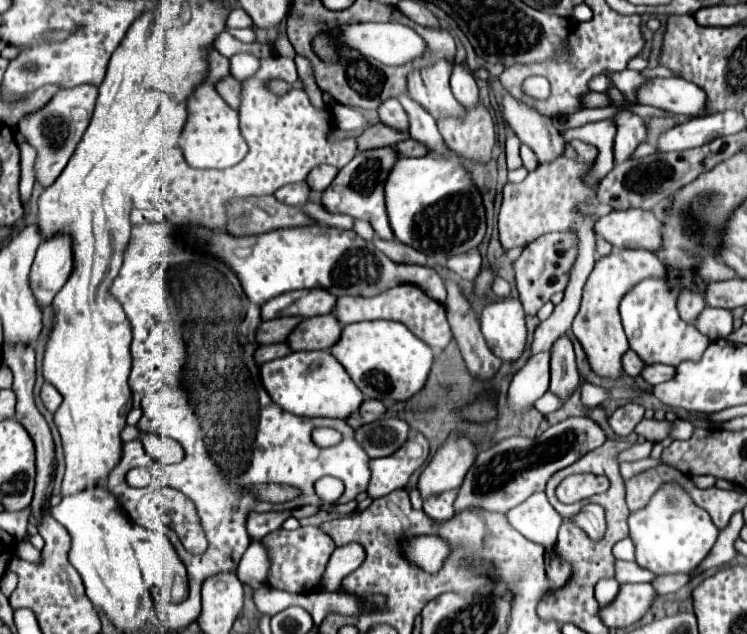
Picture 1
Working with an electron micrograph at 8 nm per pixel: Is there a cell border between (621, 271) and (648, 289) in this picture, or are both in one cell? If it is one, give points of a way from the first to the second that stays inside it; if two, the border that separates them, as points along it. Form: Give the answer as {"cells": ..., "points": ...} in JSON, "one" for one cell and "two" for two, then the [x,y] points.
{"cells":"two","points":[[630,349],[630,344],[622,325],[620,303],[627,295],[627,292],[630,292],[639,282],[646,279],[662,279],[666,275],[666,269]]}

